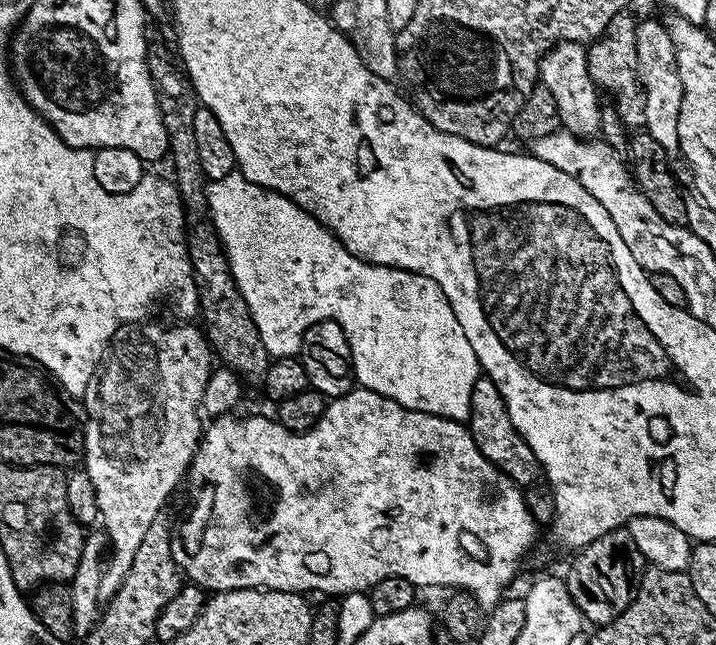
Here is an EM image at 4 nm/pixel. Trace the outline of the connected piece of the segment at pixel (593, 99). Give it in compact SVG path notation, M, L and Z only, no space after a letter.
M569 40L554 45L540 62L539 83L544 84L546 90L550 90L550 94L558 106L563 131L581 138L592 138L599 133L601 93L590 78L588 49L585 45L574 44Z

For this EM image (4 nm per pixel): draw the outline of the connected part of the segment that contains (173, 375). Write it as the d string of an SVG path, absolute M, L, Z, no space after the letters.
M176 322L180 324L174 325L173 328L167 328L164 324L148 323L123 324L113 334L82 397L82 415L84 417L84 458L82 468L83 471L87 472L90 482L94 486L99 523L104 523L104 528L108 531L108 550L106 549L106 559L103 561L98 591L98 598L101 602L107 602L114 598L114 594L118 590L118 586L122 586L126 574L130 574L130 565L134 563L134 554L138 550L138 545L142 543L142 538L146 538L146 530L150 530L150 526L154 521L161 519L163 512L160 511L163 510L164 503L168 500L168 495L179 484L182 484L182 477L187 473L188 466L192 462L192 455L196 452L197 444L200 443L202 435L202 423L200 424L200 420L202 421L202 413L200 411L202 390L206 390L208 375L211 374L214 367L214 353L209 345L208 338L197 325L195 328L192 322Z

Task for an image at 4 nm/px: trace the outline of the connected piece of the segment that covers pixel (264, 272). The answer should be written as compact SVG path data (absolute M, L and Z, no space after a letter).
M239 171L232 172L221 180L211 181L207 185L206 195L208 197L207 219L216 231L216 239L220 241L220 246L224 250L224 256L228 260L232 277L236 279L238 290L242 290L242 298L246 298L246 306L262 334L262 342L266 346L269 357L296 356L302 346L304 332L310 330L310 326L314 326L323 320L336 320L344 328L346 338L352 343L352 366L359 387L374 390L378 394L398 402L404 408L409 408L415 412L434 414L447 420L467 421L470 414L470 398L474 390L474 382L482 375L482 369L474 354L474 346L470 346L466 334L462 331L462 326L458 326L458 318L454 318L454 310L450 310L450 302L444 291L438 286L438 282L434 282L417 272L391 268L381 264L371 264L354 254L350 254L350 250L346 250L346 246L342 246L339 238L333 236L329 228L319 224L309 212L302 210L290 198L250 182L245 176L240 175Z

